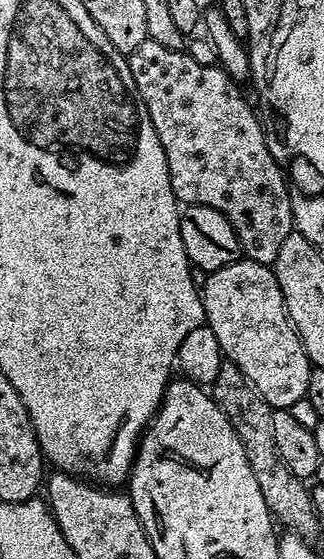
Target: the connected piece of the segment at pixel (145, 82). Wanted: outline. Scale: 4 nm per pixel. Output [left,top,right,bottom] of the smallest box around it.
[127,39,294,264]

